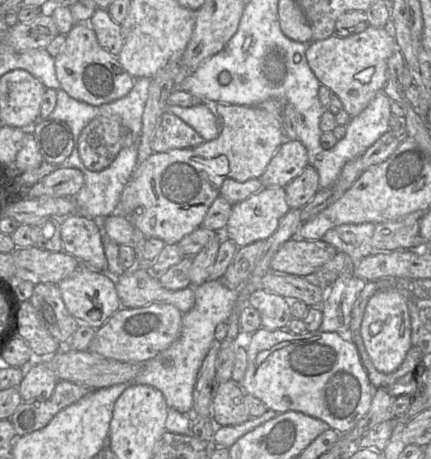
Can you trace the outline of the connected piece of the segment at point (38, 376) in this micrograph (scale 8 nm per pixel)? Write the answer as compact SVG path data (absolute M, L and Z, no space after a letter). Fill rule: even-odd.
M39 361L23 377L18 390L23 401L45 400L51 397L57 382L54 372Z

